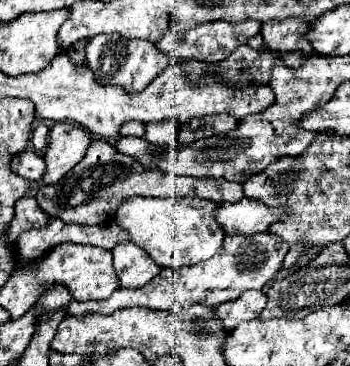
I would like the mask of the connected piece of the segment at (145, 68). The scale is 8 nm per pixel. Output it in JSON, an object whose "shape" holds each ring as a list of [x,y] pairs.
{"shape":[[[99,34],[99,36],[89,38],[85,52],[87,52],[87,62],[89,62],[87,66],[91,68],[99,84],[123,86],[127,94],[143,92],[153,82],[153,78],[169,64],[169,56],[157,50],[155,44],[147,40],[127,40],[119,34]]]}

